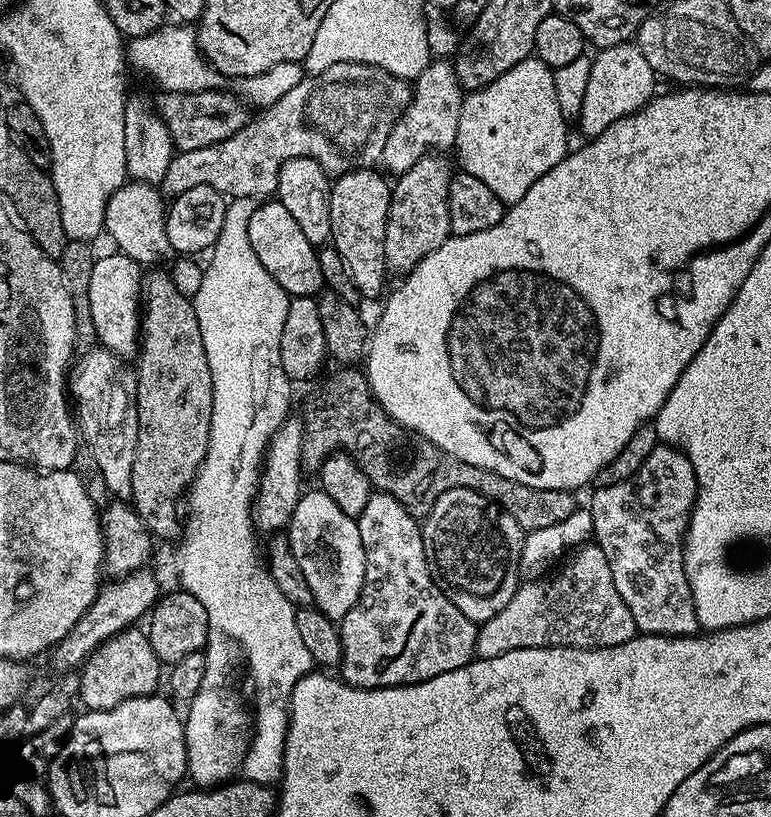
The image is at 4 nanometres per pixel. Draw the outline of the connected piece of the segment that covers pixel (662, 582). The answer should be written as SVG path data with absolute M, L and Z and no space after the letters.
M658 446L642 462L642 466L626 482L618 482L614 486L596 488L593 491L590 511L592 514L592 534L595 544L600 547L602 554L606 554L606 562L610 562L610 574L614 574L614 587L618 594L622 594L622 602L630 609L630 615L634 617L637 633L645 636L695 636L701 631L698 622L698 614L694 610L694 594L690 594L690 582L686 578L686 566L684 565L684 534L688 530L688 517L692 515L692 507L696 505L696 475L694 466L690 466L690 458L685 452L671 446Z

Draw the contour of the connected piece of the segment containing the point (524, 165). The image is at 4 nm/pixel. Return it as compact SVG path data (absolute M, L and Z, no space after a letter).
M533 54L518 62L518 66L506 70L502 78L494 78L490 86L465 95L462 114L458 118L454 152L460 155L459 167L486 182L486 186L490 186L490 190L494 190L494 194L498 194L500 201L507 206L516 204L518 198L524 197L526 190L546 174L546 170L554 170L554 166L568 155L568 128L569 121L564 119L555 96L553 69L547 68Z

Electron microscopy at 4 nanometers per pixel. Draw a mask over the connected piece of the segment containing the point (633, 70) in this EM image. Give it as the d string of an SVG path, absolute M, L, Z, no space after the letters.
M635 43L601 48L591 59L590 82L578 119L578 125L588 138L600 136L614 122L629 116L631 112L640 111L652 99L658 83L656 71L652 69L650 62L646 62L642 50L637 48Z

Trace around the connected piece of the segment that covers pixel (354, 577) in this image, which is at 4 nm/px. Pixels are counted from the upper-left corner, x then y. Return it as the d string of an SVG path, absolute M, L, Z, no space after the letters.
M305 491L298 506L294 506L286 535L313 592L315 607L333 622L339 622L352 609L354 602L358 602L366 574L366 554L362 550L362 538L355 519L342 514L325 492Z

